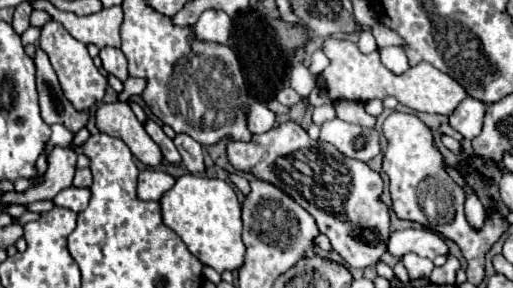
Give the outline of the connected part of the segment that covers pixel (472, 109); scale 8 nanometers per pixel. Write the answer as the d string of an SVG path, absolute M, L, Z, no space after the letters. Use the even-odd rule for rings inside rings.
M463 99L459 107L451 113L449 125L455 127L465 139L475 139L483 129L483 103L477 99Z

